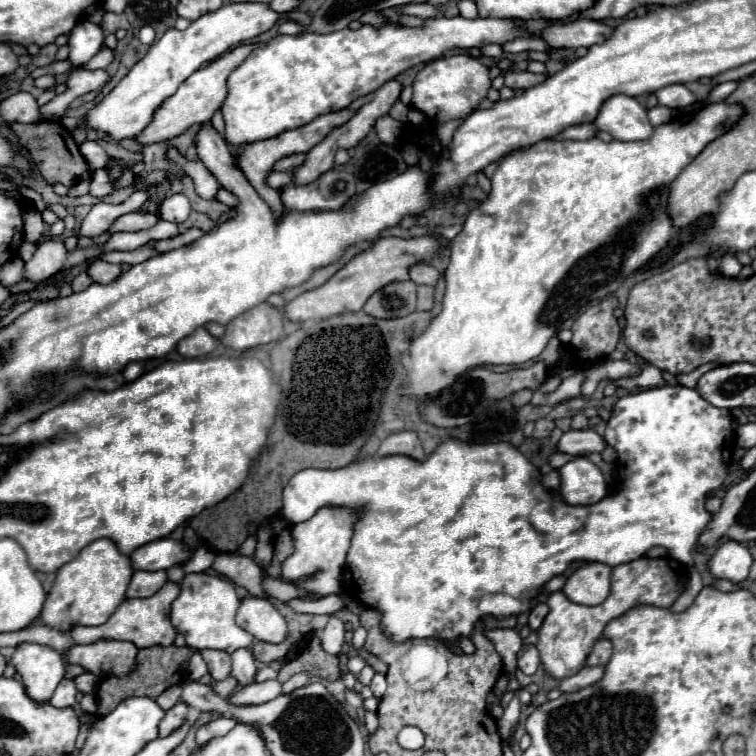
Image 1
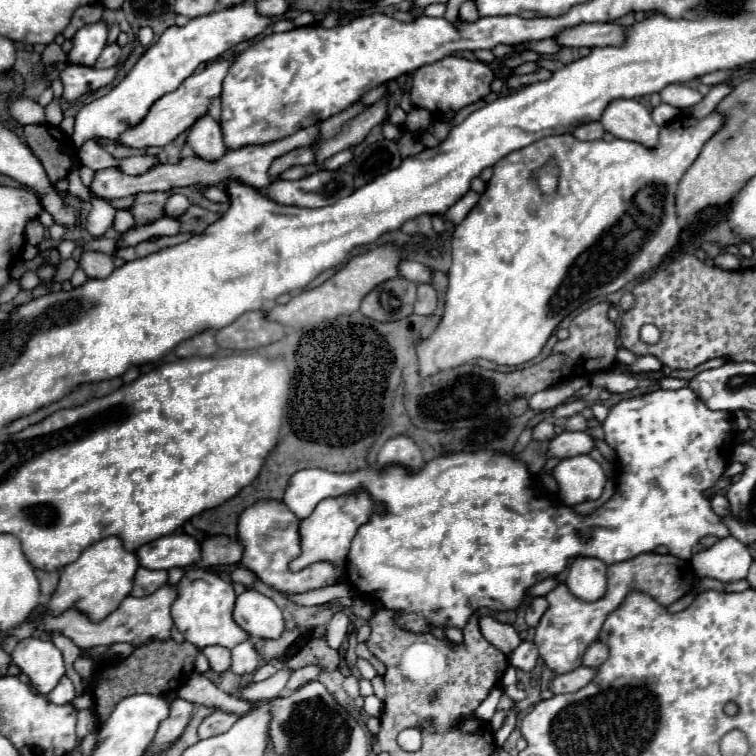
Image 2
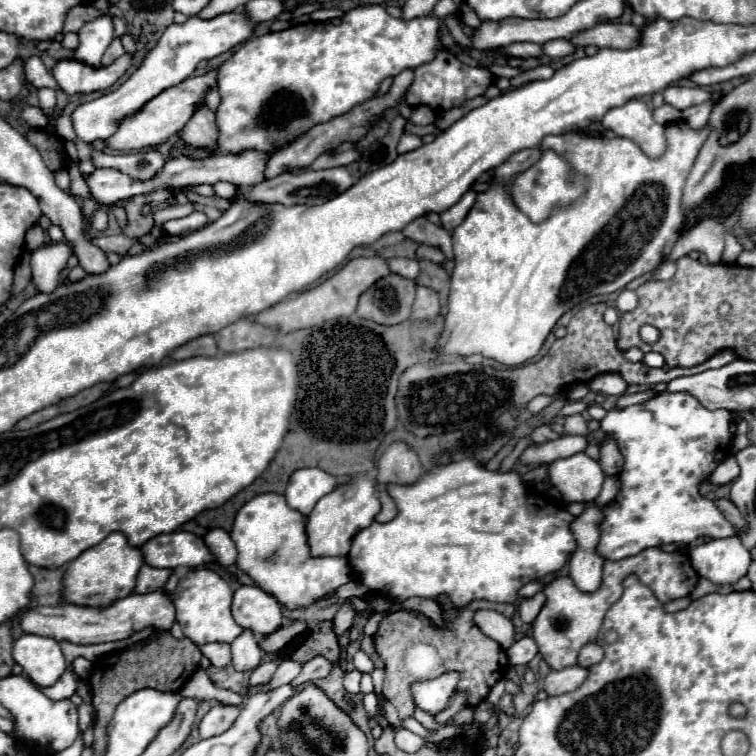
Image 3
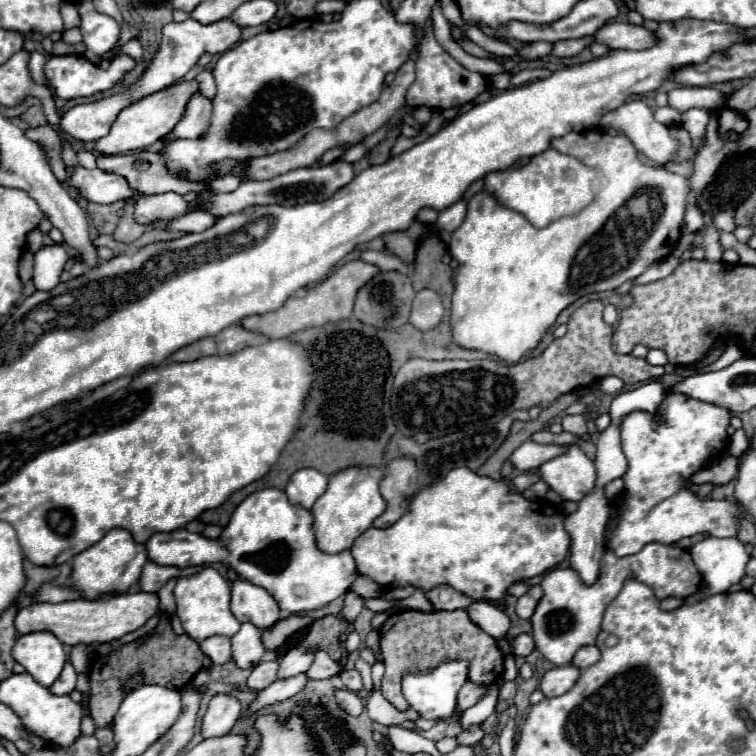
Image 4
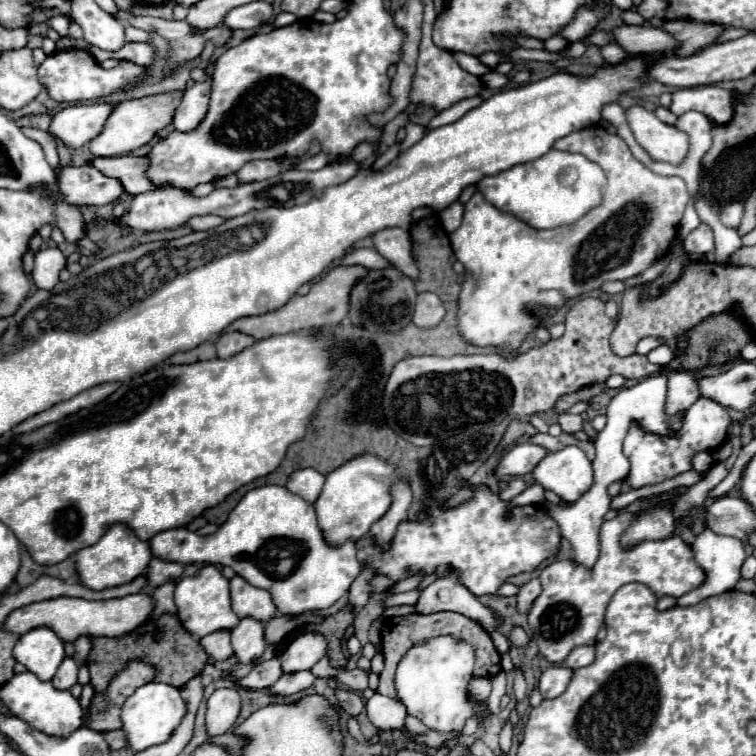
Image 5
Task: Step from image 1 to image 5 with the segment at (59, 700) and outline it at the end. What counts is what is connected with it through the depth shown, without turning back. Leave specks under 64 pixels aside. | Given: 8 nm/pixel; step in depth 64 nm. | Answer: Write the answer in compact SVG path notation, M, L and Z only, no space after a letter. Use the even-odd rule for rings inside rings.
M64 658L64 662L60 664L56 676L52 678L54 682L54 688L58 690L70 690L74 684L76 684L76 674L78 674L78 666L72 658Z

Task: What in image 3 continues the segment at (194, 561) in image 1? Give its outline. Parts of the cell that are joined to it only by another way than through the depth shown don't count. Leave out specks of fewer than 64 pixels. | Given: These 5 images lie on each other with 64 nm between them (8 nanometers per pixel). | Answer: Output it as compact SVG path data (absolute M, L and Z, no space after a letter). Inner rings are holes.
M216 528L216 530L210 530L206 536L204 536L204 542L210 550L210 554L214 556L214 560L222 566L232 566L238 558L238 552L236 552L236 546L230 538L228 532L224 532L222 528Z

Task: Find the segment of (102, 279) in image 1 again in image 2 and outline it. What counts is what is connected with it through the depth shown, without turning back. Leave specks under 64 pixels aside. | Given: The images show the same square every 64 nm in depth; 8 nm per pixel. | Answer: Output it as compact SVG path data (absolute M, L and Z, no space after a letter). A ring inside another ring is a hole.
M84 252L80 268L86 272L88 278L108 278L116 270L114 260L108 254L100 252Z

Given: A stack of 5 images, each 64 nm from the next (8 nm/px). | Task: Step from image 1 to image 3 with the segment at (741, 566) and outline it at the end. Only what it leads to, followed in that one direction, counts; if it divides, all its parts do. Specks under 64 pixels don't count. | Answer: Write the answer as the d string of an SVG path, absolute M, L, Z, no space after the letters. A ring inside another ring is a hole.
M738 536L710 540L690 550L690 560L700 578L708 578L714 584L736 584L746 576L752 562L750 552L742 546Z

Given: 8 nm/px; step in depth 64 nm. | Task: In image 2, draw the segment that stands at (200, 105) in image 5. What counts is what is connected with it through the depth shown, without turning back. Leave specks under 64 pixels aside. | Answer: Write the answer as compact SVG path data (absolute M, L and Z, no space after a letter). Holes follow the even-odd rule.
M208 114L202 116L188 134L188 144L200 158L222 158L222 154L228 152L222 140L220 124L214 122Z

